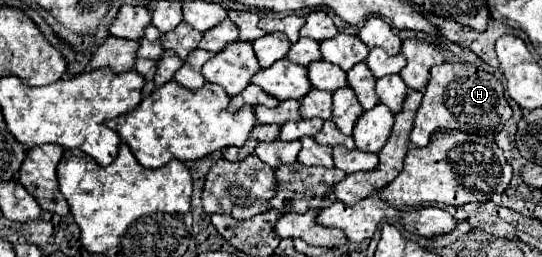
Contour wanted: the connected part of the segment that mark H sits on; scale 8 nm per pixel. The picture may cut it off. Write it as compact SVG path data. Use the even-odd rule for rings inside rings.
M442 63L438 67L432 67L430 71L430 83L424 89L424 99L414 119L410 143L416 147L426 147L430 135L438 129L476 131L476 135L494 135L502 131L504 123L510 117L512 109L504 99L504 87L492 73L482 71L470 63Z

